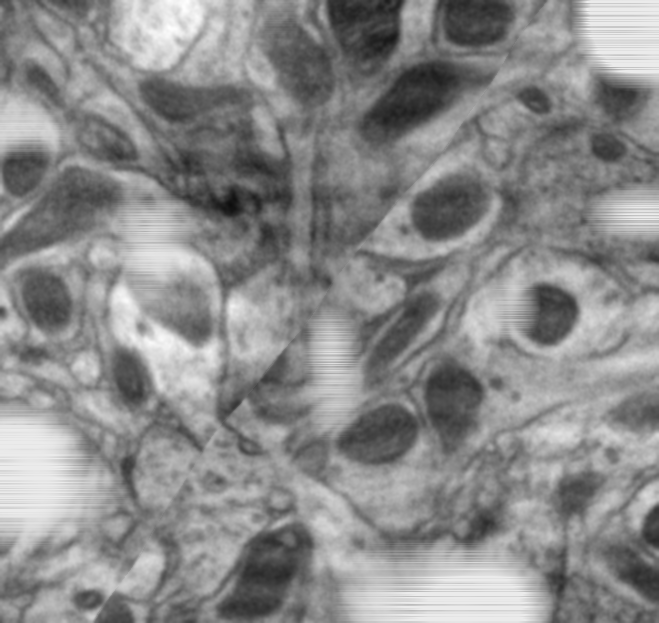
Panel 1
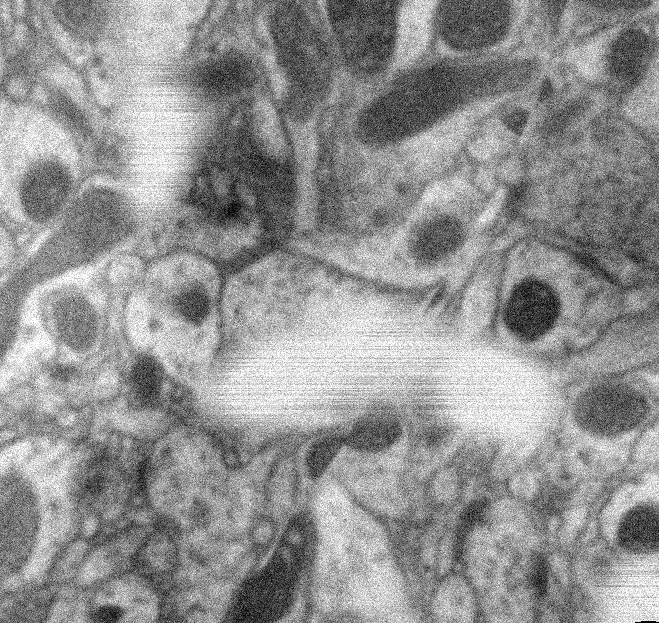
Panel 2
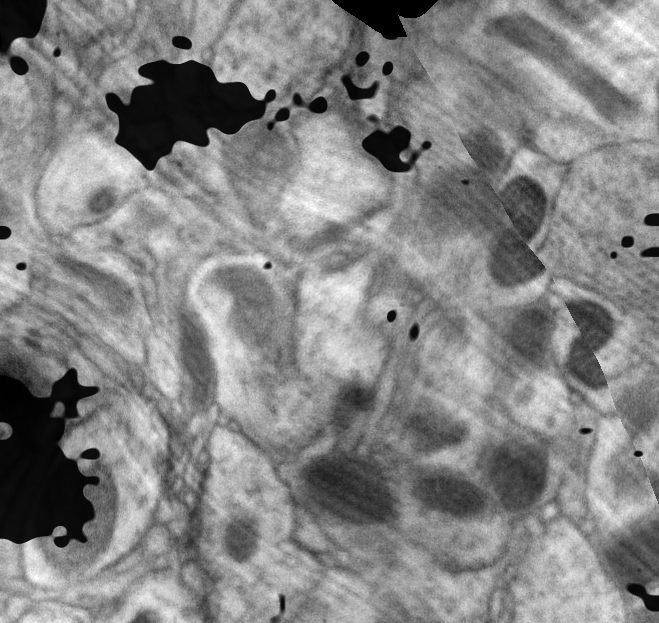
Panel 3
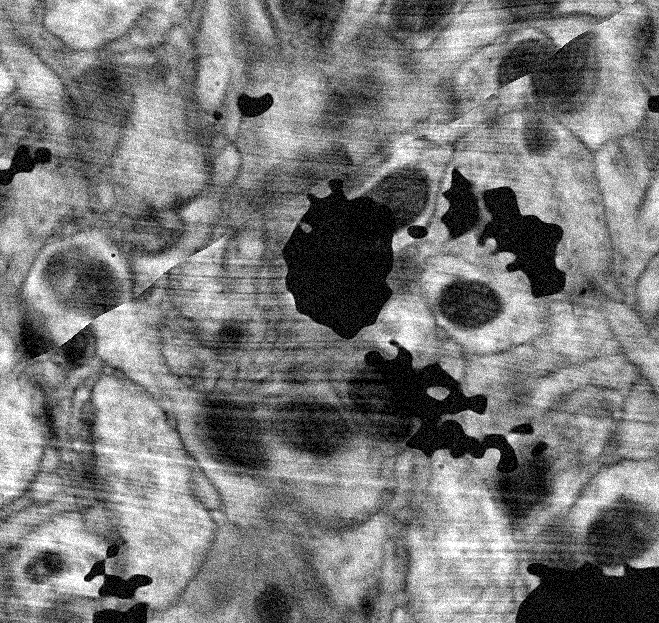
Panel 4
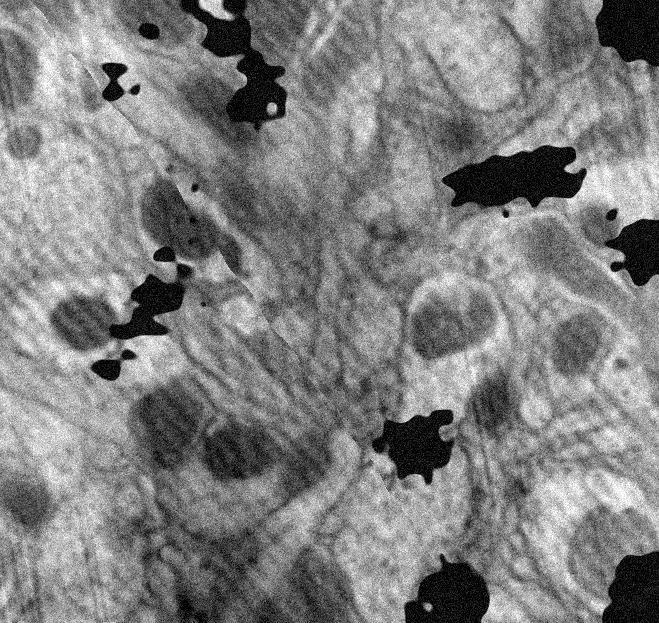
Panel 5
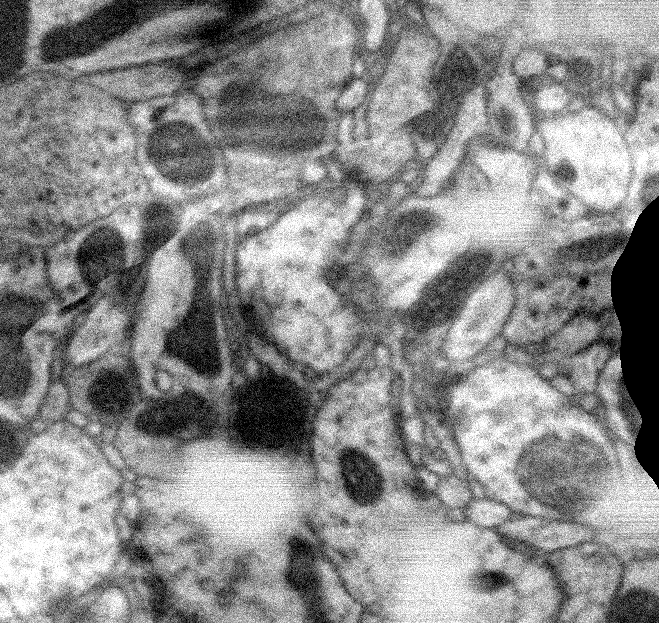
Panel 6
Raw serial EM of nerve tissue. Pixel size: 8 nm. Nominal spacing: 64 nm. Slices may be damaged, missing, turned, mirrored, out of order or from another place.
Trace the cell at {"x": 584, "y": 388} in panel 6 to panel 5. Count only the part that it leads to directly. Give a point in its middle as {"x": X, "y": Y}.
{"x": 615, "y": 438}

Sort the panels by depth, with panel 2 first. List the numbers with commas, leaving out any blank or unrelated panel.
2, 1, 5, 4, 3, 6

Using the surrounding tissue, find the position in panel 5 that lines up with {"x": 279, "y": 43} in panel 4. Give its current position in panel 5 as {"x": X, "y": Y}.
{"x": 302, "y": 61}

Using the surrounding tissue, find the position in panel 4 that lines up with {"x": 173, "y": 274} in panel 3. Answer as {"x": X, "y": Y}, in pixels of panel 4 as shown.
{"x": 15, "y": 261}

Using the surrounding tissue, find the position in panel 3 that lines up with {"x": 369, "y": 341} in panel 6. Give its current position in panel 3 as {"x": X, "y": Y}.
{"x": 236, "y": 407}

